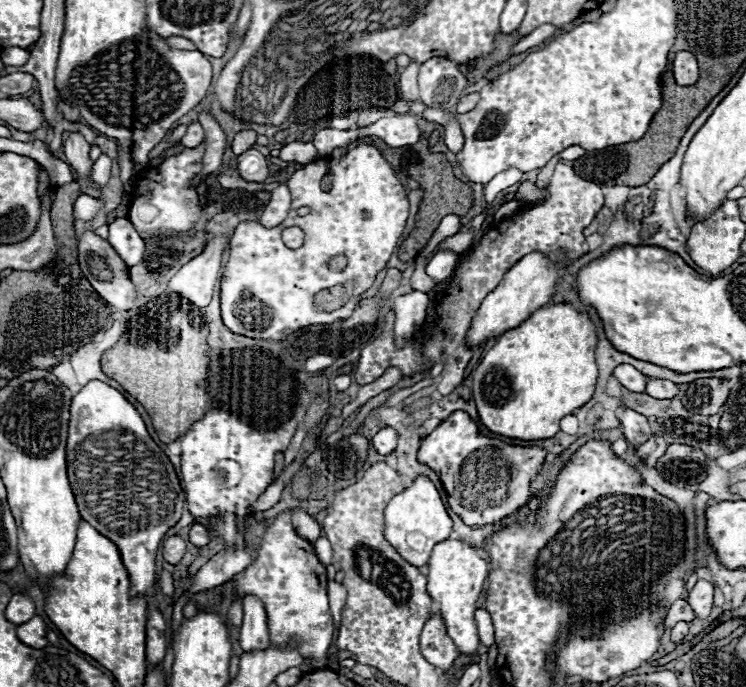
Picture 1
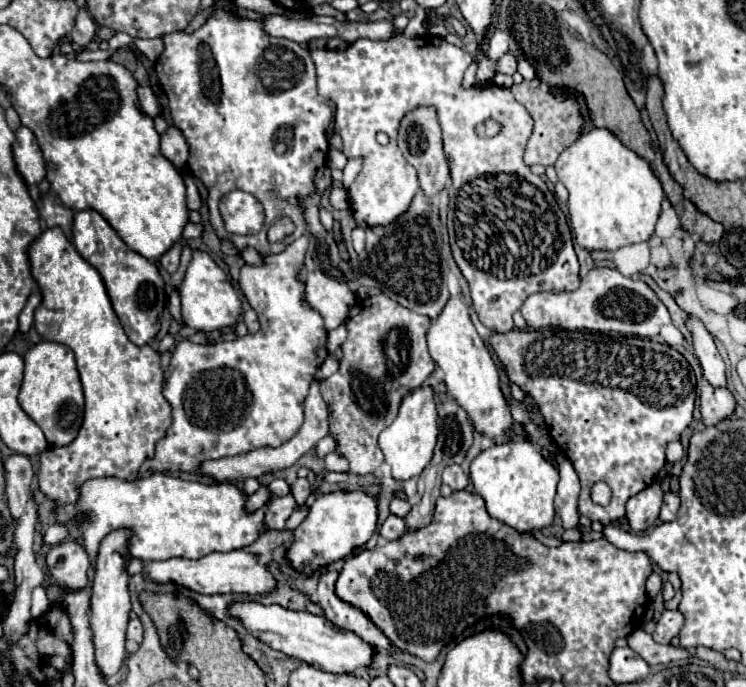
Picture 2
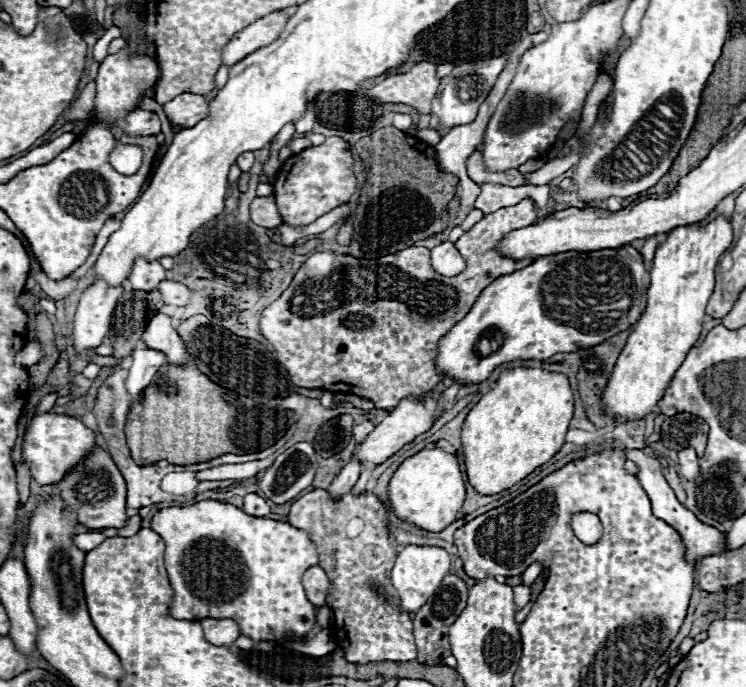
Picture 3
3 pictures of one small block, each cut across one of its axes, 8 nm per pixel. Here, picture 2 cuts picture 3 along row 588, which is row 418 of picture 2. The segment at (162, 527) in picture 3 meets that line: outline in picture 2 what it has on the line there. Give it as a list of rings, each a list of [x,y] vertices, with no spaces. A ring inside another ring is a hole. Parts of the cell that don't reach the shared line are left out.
[[[310,232],[300,236],[282,254],[266,256],[264,266],[244,266],[240,270],[240,288],[252,310],[258,312],[260,331],[212,344],[194,344],[190,340],[182,340],[174,348],[164,382],[164,396],[172,406],[172,424],[166,436],[156,444],[154,458],[146,460],[140,467],[139,478],[148,470],[198,472],[198,466],[204,460],[236,456],[262,446],[280,446],[300,430],[308,386],[328,356],[324,320],[304,302],[304,282],[298,280],[308,242]]]

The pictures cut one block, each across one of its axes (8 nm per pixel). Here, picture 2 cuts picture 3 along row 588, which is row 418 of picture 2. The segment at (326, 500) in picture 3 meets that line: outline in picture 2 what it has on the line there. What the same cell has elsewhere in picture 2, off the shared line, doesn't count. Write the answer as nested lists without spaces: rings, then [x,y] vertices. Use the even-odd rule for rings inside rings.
[[[376,294],[358,300],[348,310],[344,324],[348,330],[348,340],[342,346],[344,358],[340,360],[340,370],[320,382],[320,392],[330,410],[330,436],[336,438],[336,452],[350,460],[350,470],[354,474],[372,474],[384,462],[384,454],[378,448],[378,434],[396,418],[400,400],[408,392],[412,392],[412,388],[422,386],[422,382],[436,368],[436,362],[430,358],[426,348],[426,332],[430,326],[430,318],[396,304],[386,294]]]

